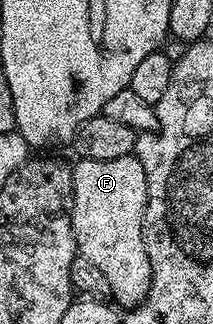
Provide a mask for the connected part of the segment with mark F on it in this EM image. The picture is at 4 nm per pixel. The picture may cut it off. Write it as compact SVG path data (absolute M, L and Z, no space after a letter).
M135 154L114 157L114 161L80 159L73 166L72 173L72 228L79 258L93 263L100 270L109 293L117 299L115 302L121 308L137 307L148 296L152 280L144 245L144 213L148 204L148 190L142 161Z

